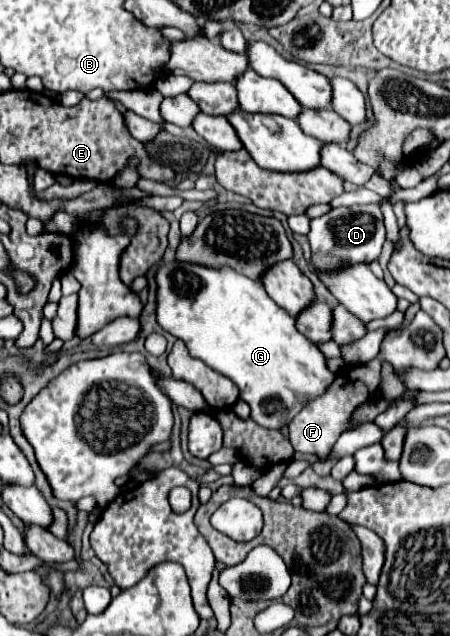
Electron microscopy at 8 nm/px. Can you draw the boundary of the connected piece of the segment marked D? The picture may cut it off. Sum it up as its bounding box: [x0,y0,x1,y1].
[306,206,386,272]

